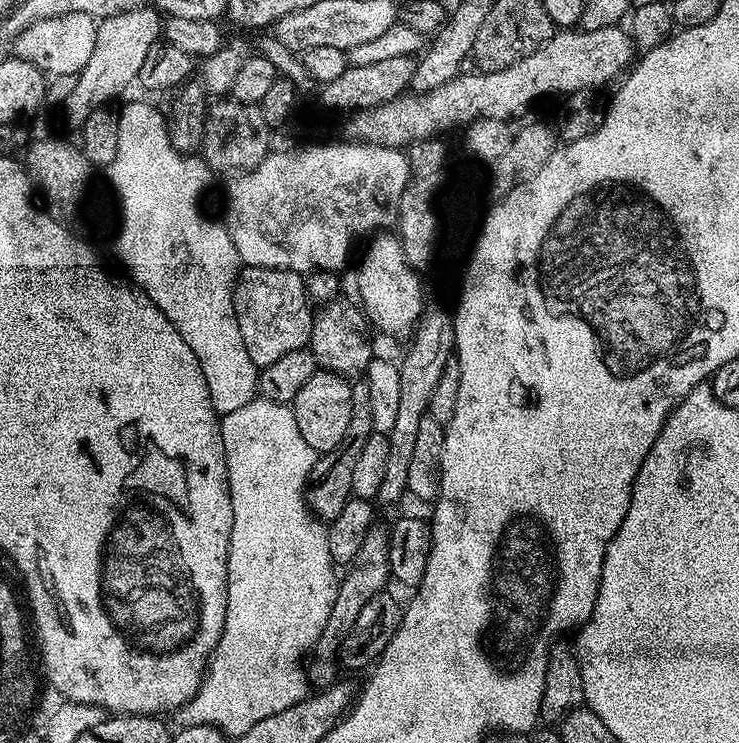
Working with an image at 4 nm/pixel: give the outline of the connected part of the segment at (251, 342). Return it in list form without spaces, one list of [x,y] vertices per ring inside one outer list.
[[[245,267],[236,282],[234,306],[238,326],[242,330],[242,342],[246,342],[246,354],[250,354],[257,369],[270,366],[270,362],[278,362],[278,358],[282,358],[282,354],[290,354],[290,350],[305,347],[312,336],[314,308],[310,303],[305,277],[301,273],[273,268]]]

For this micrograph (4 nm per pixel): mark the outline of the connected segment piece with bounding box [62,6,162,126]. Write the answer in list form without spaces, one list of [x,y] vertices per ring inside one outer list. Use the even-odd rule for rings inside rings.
[[[145,6],[135,8],[129,12],[120,12],[117,16],[111,16],[99,21],[96,26],[96,41],[94,50],[90,54],[90,62],[86,62],[84,69],[76,76],[76,85],[71,90],[69,96],[62,103],[62,110],[72,120],[76,126],[81,126],[89,118],[92,111],[107,105],[107,100],[112,100],[115,96],[120,96],[131,84],[135,85],[140,78],[142,62],[146,62],[146,54],[150,54],[150,46],[154,46],[162,36],[162,16],[155,7]]]

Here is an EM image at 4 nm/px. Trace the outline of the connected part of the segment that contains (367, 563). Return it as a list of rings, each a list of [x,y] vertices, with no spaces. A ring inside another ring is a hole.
[[[373,526],[366,534],[366,542],[362,542],[358,554],[354,554],[354,558],[339,577],[334,606],[330,606],[330,618],[326,618],[326,626],[322,626],[322,634],[316,639],[314,651],[306,664],[308,683],[313,689],[328,688],[331,684],[337,683],[338,653],[346,634],[350,634],[350,626],[354,626],[358,613],[366,607],[366,602],[370,602],[370,598],[389,587],[392,571],[388,553],[388,534],[387,527]]]

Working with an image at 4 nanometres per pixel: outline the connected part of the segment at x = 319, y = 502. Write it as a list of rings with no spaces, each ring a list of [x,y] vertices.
[[[360,382],[352,389],[352,413],[350,426],[346,426],[346,438],[332,452],[325,452],[317,459],[308,476],[306,485],[306,499],[308,507],[321,521],[330,522],[338,518],[342,506],[352,496],[354,482],[354,466],[358,462],[358,454],[362,454],[362,446],[366,446],[366,438],[373,434],[374,418],[370,416],[370,386],[367,382]]]

